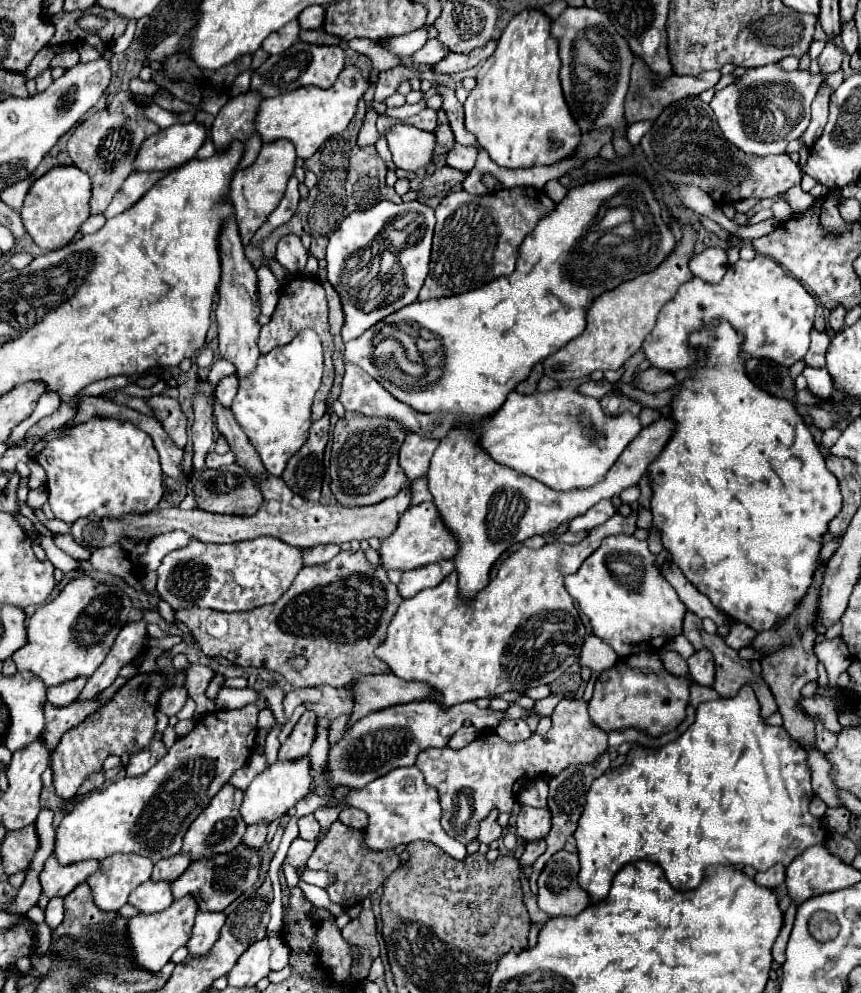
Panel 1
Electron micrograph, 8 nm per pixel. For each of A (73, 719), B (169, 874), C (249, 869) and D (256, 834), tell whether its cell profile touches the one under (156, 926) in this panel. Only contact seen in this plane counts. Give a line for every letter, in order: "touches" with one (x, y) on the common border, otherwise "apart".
A: apart
B: apart
C: touches (190, 896)
D: apart

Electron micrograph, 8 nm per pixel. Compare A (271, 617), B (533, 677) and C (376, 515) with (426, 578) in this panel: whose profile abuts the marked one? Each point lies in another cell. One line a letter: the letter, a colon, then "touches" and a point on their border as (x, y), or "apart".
A: touches (398, 592)
B: touches (428, 587)
C: apart

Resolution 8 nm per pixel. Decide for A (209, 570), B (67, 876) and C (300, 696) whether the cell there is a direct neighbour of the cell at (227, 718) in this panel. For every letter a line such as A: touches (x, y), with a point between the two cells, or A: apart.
A: apart
B: touches (73, 863)
C: touches (284, 707)

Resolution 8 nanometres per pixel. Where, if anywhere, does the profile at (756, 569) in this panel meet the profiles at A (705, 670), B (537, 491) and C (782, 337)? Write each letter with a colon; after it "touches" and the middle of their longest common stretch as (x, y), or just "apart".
A: apart
B: touches (664, 445)
C: touches (711, 325)

